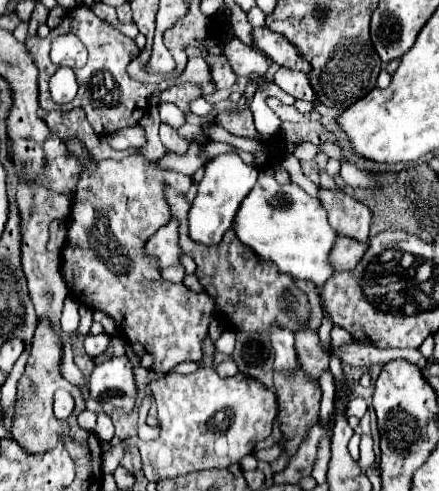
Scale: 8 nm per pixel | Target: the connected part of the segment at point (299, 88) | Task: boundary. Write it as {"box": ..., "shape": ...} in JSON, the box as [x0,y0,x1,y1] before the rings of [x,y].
{"box":[274,68,315,102],"shape":[[[280,68],[274,74],[274,82],[290,96],[311,102],[315,98],[315,93],[303,72],[294,72],[288,68]]]}

